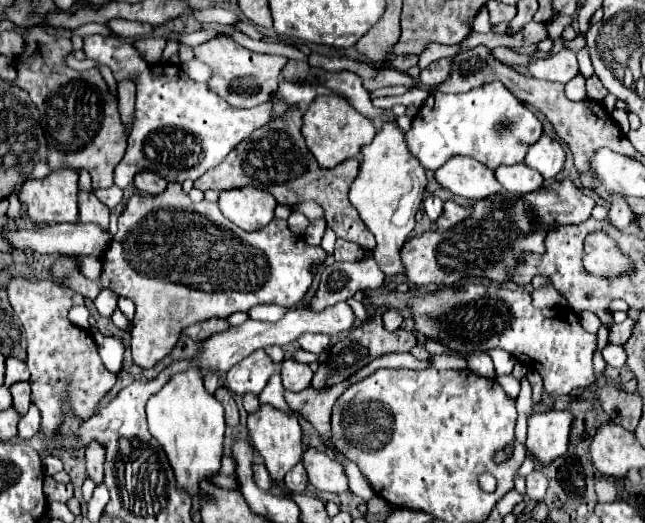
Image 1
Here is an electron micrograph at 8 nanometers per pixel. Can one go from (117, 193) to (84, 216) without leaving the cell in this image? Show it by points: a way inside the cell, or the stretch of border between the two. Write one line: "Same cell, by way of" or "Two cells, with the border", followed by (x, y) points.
Two cells, with the border (94, 190), (95, 194), (97, 195), (97, 198), (99, 198), (99, 200), (101, 200), (103, 204), (106, 204), (110, 209)

